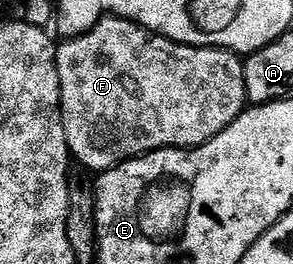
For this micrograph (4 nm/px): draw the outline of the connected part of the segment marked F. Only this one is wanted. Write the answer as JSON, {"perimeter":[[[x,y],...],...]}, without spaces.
{"perimeter":[[[104,16],[92,30],[78,34],[76,38],[66,39],[56,49],[55,55],[57,56],[57,72],[61,80],[61,108],[63,109],[63,127],[67,137],[67,147],[71,149],[76,163],[80,162],[85,169],[95,170],[94,172],[111,170],[114,166],[119,166],[131,158],[141,158],[143,155],[151,153],[152,150],[204,146],[208,140],[215,138],[225,128],[229,128],[229,124],[233,124],[233,120],[240,118],[243,111],[249,106],[240,55],[210,46],[186,46],[180,42],[172,42],[162,34],[152,34],[150,30],[143,29],[136,22],[129,22],[118,16]]]}

